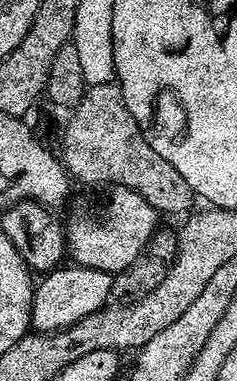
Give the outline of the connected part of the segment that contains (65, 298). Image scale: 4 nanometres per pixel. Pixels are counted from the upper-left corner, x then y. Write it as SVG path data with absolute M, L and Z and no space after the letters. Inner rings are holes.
M79 266L61 267L55 272L47 273L41 280L35 285L32 312L30 313L31 327L43 334L50 334L54 330L62 330L64 327L70 327L74 323L78 323L84 316L92 315L96 311L101 310L105 304L109 301L109 297L113 293L112 281L113 275L104 273L103 270L88 269L86 267Z

